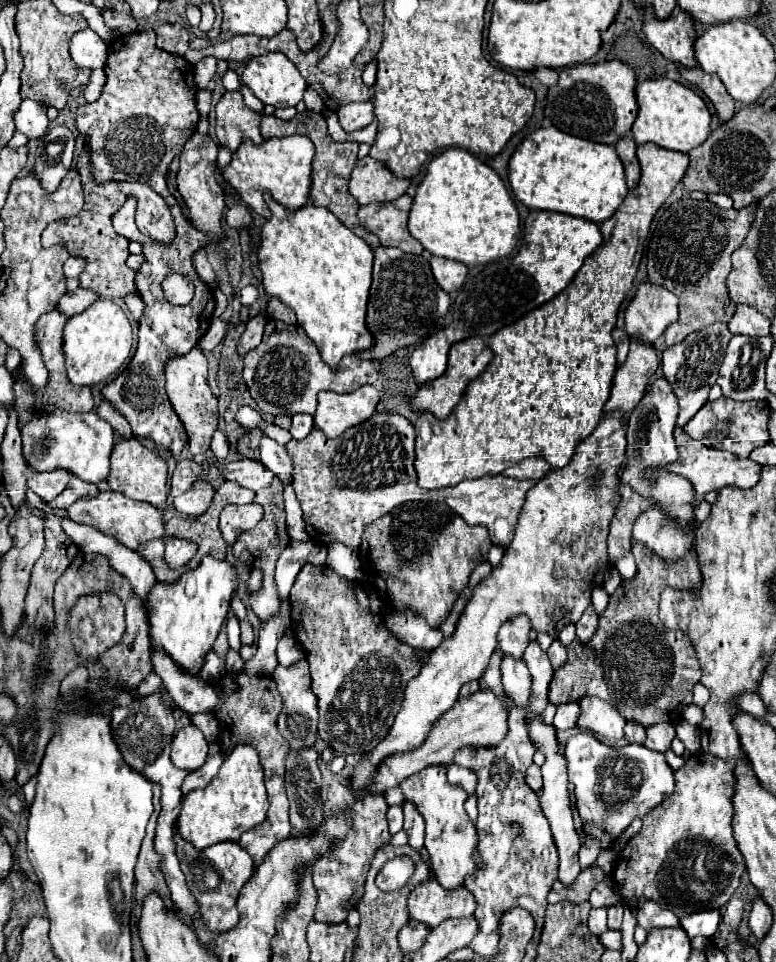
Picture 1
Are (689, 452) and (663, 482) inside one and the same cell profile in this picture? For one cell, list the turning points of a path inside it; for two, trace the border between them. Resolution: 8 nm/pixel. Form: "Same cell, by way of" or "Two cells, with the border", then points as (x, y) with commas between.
Two cells, with the border (675, 429), (675, 442), (679, 459), (676, 462), (667, 464), (664, 468), (667, 472), (685, 477), (692, 484), (694, 490)

